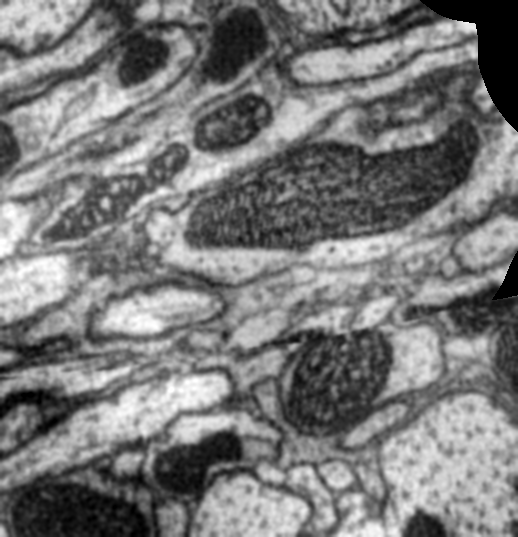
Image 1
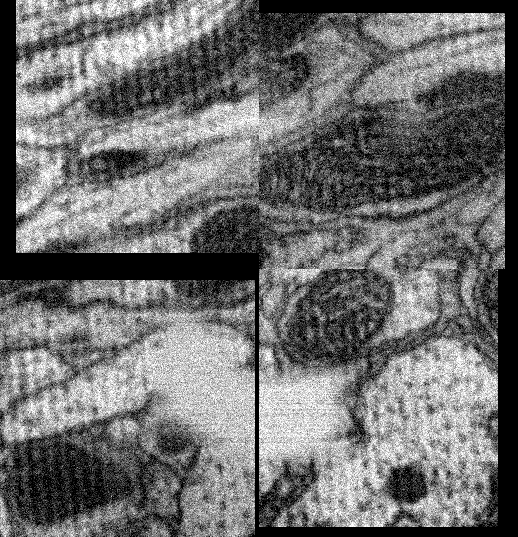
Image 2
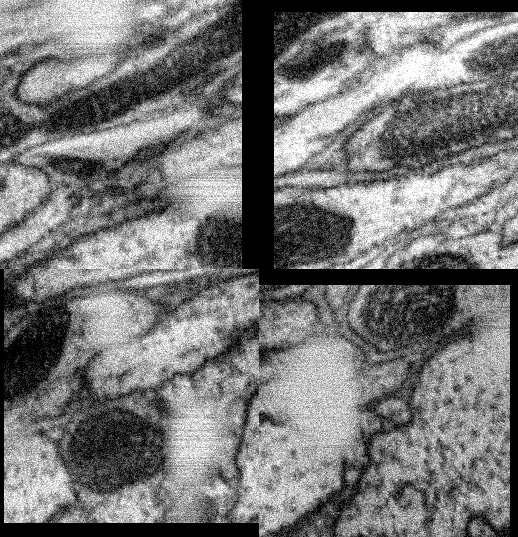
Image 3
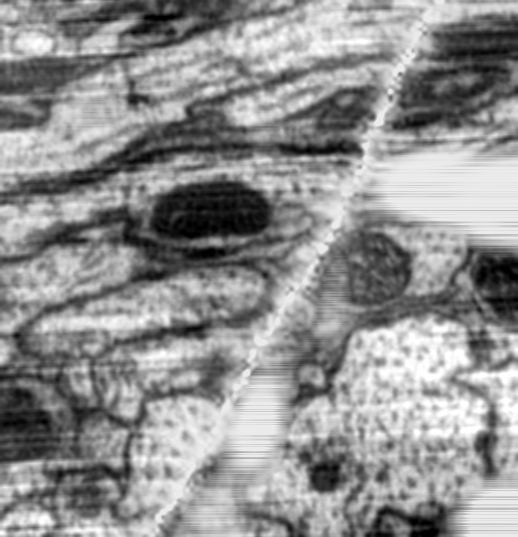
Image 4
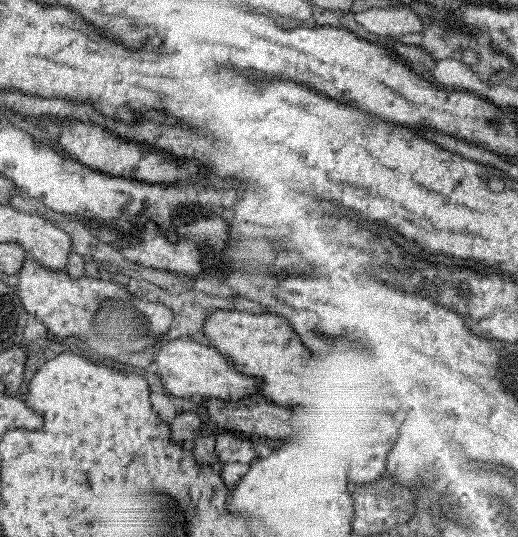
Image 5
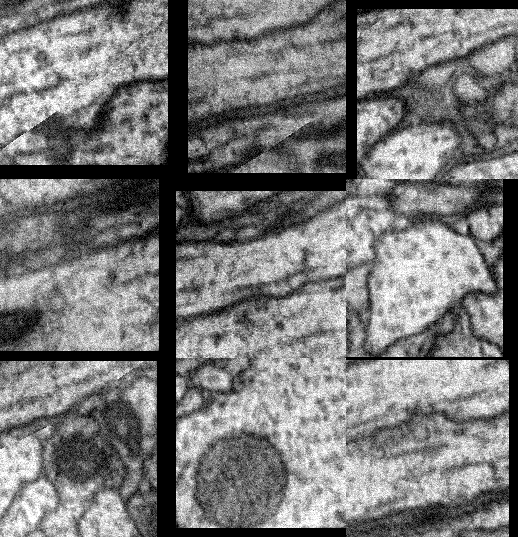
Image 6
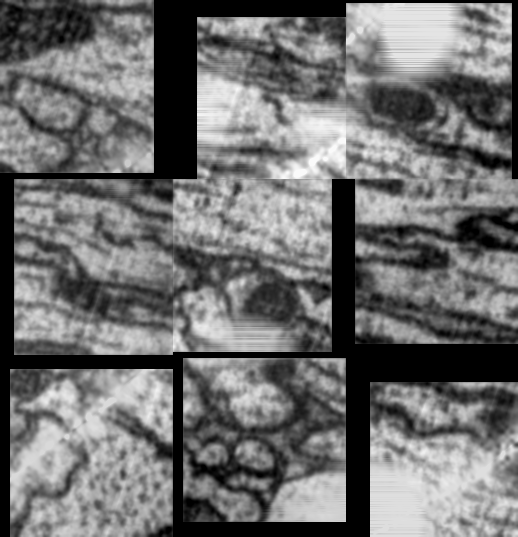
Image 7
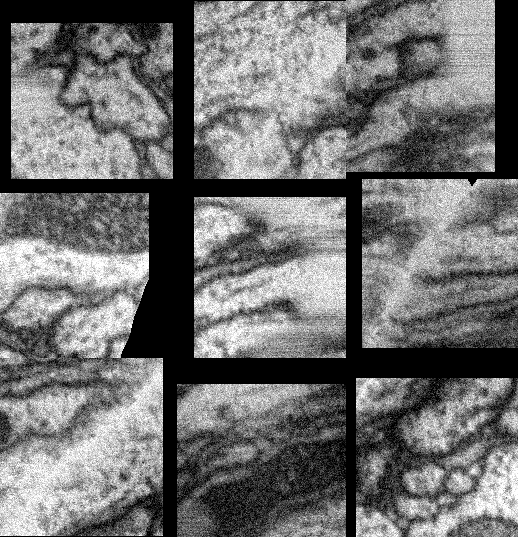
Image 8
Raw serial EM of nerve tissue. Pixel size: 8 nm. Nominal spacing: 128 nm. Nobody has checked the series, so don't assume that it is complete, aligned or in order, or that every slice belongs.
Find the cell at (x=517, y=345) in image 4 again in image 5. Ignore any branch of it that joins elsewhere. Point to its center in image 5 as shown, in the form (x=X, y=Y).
(x=8, y=365)

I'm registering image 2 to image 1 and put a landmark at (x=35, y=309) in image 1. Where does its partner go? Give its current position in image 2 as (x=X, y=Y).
(x=102, y=236)

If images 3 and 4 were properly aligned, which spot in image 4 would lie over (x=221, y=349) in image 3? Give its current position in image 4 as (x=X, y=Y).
(x=133, y=337)

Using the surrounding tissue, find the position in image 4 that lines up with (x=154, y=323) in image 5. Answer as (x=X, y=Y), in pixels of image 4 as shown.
(x=345, y=270)

